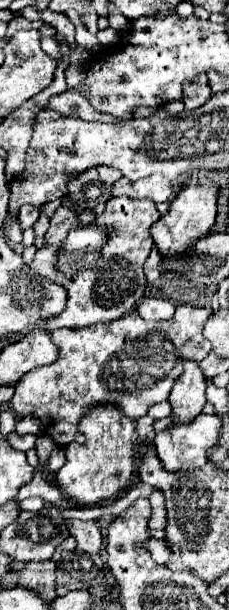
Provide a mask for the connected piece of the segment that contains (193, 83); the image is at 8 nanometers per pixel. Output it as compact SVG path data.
M198 74L198 78L192 78L190 82L184 84L184 106L186 110L194 110L200 108L202 104L206 104L212 96L212 90L208 86L208 76Z

